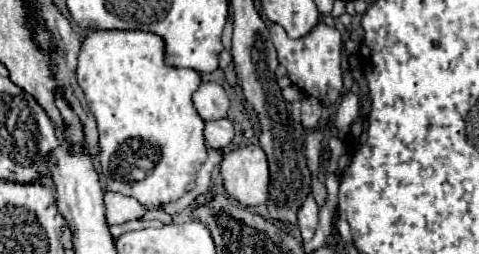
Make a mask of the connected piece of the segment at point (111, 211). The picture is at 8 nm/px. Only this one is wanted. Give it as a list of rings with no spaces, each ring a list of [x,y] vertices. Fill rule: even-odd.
[[[114,191],[104,193],[104,207],[106,207],[106,223],[108,225],[140,219],[148,211],[148,207],[138,203],[136,199],[126,197],[122,193],[114,193]]]

